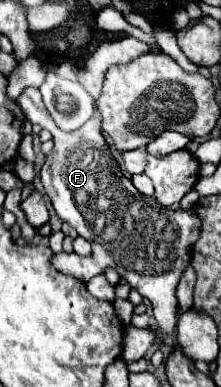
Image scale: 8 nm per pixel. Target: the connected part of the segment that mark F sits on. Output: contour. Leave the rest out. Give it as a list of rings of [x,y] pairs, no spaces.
[[[26,87],[16,103],[30,123],[38,123],[52,135],[54,147],[46,155],[46,161],[40,169],[40,181],[52,201],[54,211],[94,247],[92,257],[80,257],[76,253],[54,253],[50,263],[64,275],[82,281],[90,281],[106,267],[114,267],[120,277],[130,283],[130,287],[138,289],[140,295],[152,303],[158,332],[152,328],[139,329],[132,325],[124,330],[124,361],[136,361],[144,357],[144,353],[154,345],[156,339],[166,339],[176,329],[176,285],[184,269],[190,265],[190,249],[200,235],[200,219],[192,209],[190,213],[186,213],[182,209],[174,211],[162,207],[154,197],[142,195],[132,185],[132,181],[122,175],[104,141],[102,117],[98,111],[94,111],[92,119],[80,129],[66,133],[60,131],[50,117],[36,87]]]

